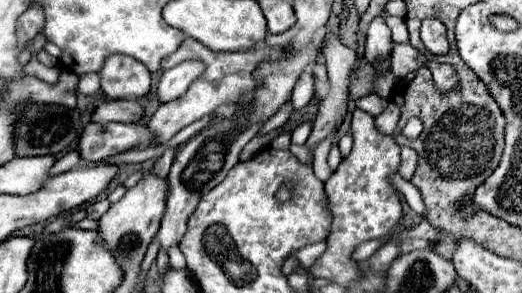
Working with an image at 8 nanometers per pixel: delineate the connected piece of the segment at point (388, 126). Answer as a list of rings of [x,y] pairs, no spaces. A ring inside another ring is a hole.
[[[390,103],[388,109],[386,109],[382,115],[378,115],[378,131],[392,137],[392,135],[396,133],[398,117],[400,117],[400,109],[398,109],[394,103]]]

